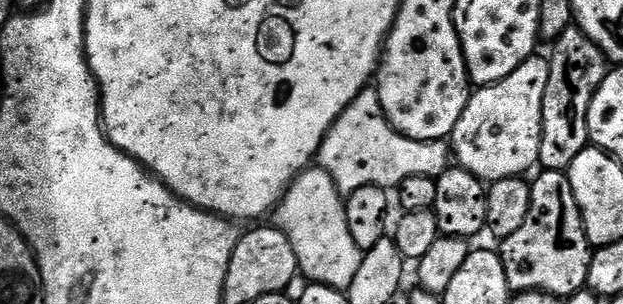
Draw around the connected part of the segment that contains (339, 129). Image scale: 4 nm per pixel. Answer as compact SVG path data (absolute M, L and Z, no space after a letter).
M367 87L348 103L336 123L332 123L328 135L324 135L316 165L332 175L332 183L336 183L343 195L360 191L360 187L394 191L404 179L412 179L412 175L441 177L451 168L452 149L446 141L417 141L396 131L382 110L377 88Z

